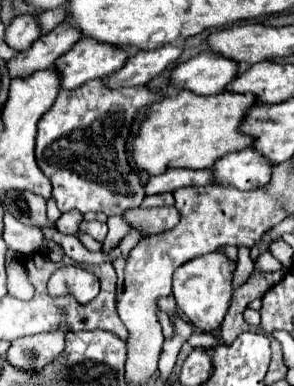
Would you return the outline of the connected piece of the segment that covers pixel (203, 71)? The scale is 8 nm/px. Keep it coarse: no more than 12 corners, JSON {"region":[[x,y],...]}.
{"region":[[202,51],[172,71],[172,85],[222,93],[240,65]]}

